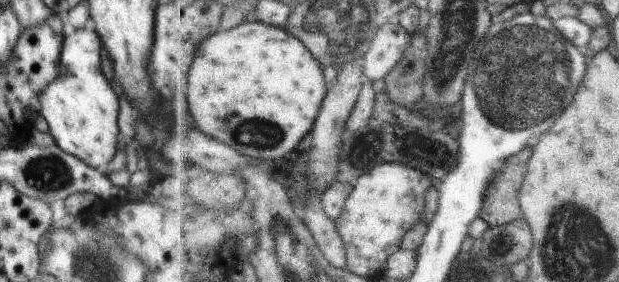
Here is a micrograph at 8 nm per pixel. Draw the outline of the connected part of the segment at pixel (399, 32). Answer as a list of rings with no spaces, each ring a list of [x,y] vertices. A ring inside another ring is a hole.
[[[398,20],[383,24],[364,62],[366,79],[375,83],[386,80],[406,57],[413,40],[414,35],[405,30]]]

